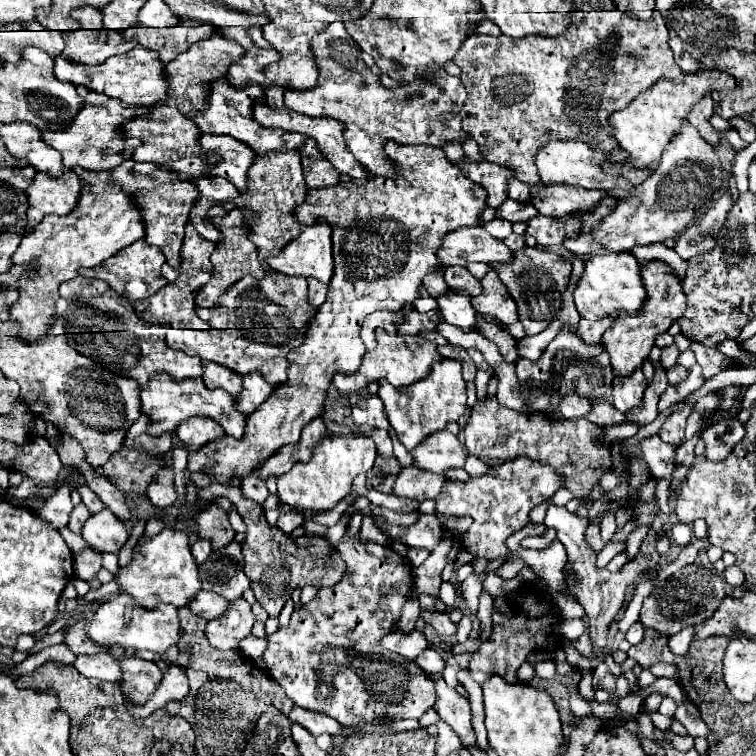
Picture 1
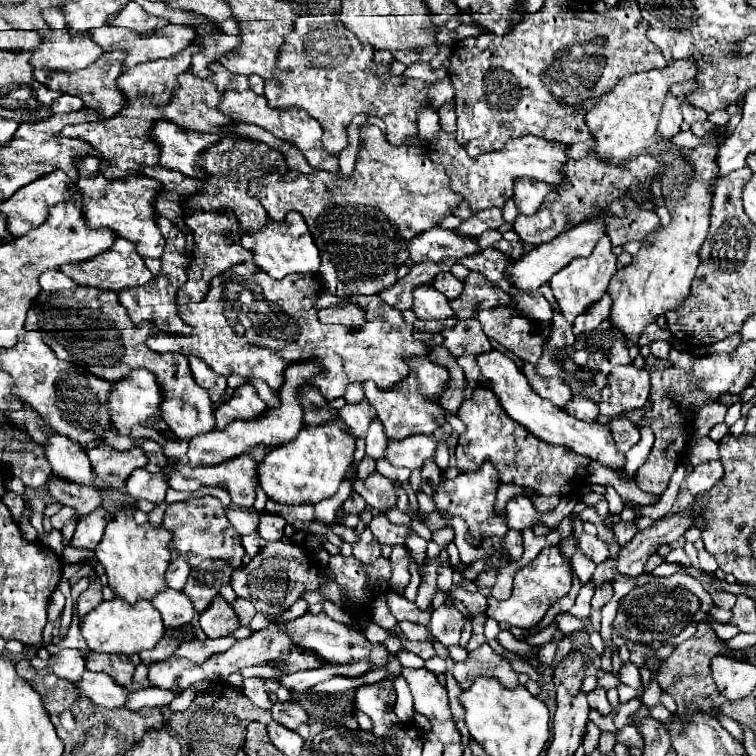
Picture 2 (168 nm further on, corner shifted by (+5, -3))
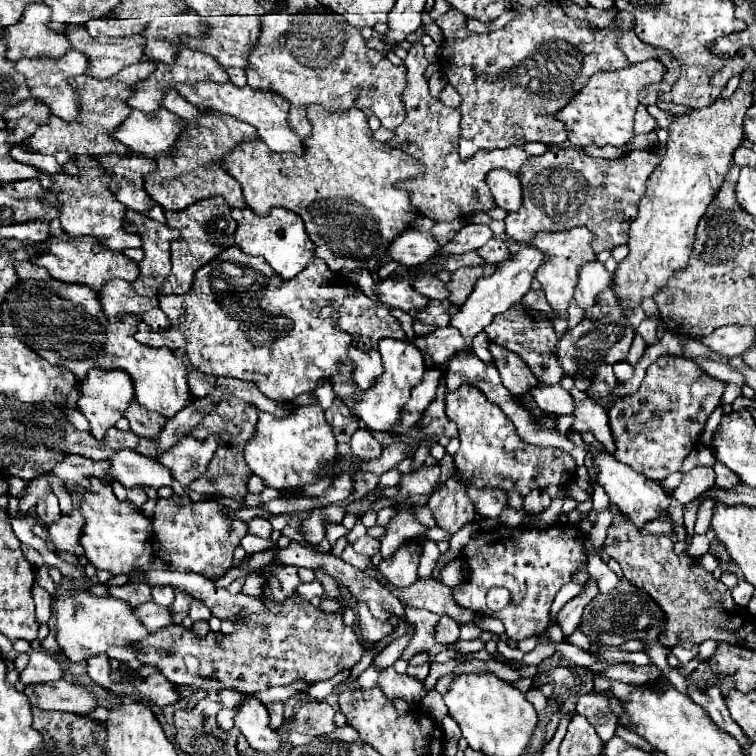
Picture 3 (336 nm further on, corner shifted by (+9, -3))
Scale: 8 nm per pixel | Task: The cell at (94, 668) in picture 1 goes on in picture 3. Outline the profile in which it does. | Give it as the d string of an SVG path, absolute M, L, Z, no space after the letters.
M34 650L30 654L30 662L26 670L20 672L20 680L24 684L44 684L44 682L54 682L64 676L62 662L56 654L46 652L46 650Z

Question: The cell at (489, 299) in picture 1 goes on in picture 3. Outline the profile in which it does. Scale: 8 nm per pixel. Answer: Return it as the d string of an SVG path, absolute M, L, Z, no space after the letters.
M476 266L476 268L458 268L456 272L452 272L452 280L446 284L448 292L450 292L450 304L454 306L462 306L462 302L466 302L466 298L470 296L470 290L474 286L474 282L478 278L484 277L484 266Z

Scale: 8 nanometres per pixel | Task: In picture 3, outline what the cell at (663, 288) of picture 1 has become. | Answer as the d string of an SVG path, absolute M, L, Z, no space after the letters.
M740 84L738 90L728 100L718 98L714 104L694 110L690 116L676 116L676 120L670 124L668 152L662 158L660 166L650 176L650 182L646 184L646 198L642 198L642 206L638 208L638 218L630 226L630 240L628 240L630 254L618 264L614 272L612 290L616 292L618 306L622 308L622 312L638 308L644 298L652 298L654 294L658 294L662 288L668 286L668 280L674 278L676 272L686 268L696 240L696 226L702 214L706 212L706 206L710 206L718 188L722 186L726 170L732 166L734 150L744 140L742 118L750 106L752 106L752 84Z

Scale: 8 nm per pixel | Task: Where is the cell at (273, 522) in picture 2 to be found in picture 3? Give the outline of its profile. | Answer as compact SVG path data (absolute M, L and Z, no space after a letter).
M254 518L248 522L248 532L260 538L270 538L272 534L272 524L266 518Z

